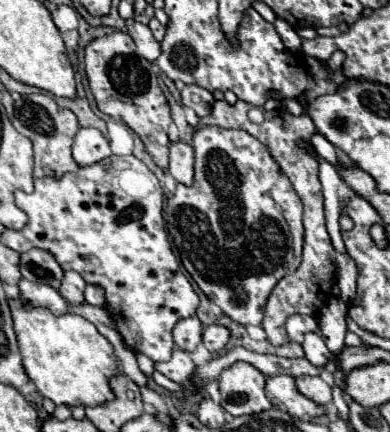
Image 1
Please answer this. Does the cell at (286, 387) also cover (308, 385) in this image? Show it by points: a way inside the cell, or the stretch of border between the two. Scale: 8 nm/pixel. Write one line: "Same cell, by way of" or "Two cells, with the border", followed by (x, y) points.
Two cells, with the border (295, 377), (298, 392), (307, 396), (310, 400), (314, 400), (316, 404), (324, 405)

